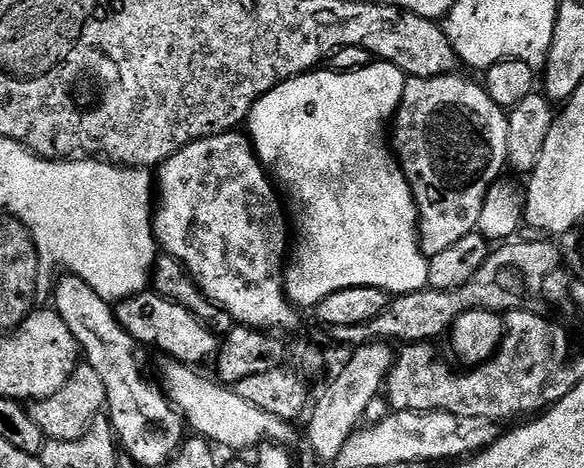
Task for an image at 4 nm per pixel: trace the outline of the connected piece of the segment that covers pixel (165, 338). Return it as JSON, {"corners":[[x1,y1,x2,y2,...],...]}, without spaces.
{"corners":[[145,289,139,295,121,299,115,304,116,319,126,329,141,348,157,347,161,356,177,359,179,363,201,365,213,358,219,351,221,340,210,329,206,329,188,309]]}

